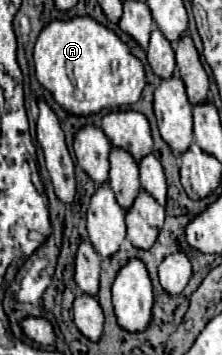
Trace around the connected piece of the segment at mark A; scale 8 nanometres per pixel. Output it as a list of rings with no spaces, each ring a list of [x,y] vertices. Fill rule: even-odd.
[[[75,16],[69,20],[51,20],[39,34],[35,50],[35,70],[37,70],[37,80],[41,86],[45,86],[57,104],[71,112],[71,114],[95,114],[103,108],[115,110],[125,104],[133,104],[141,98],[141,92],[145,88],[145,68],[137,56],[131,54],[129,46],[109,28],[93,20],[91,16]]]

